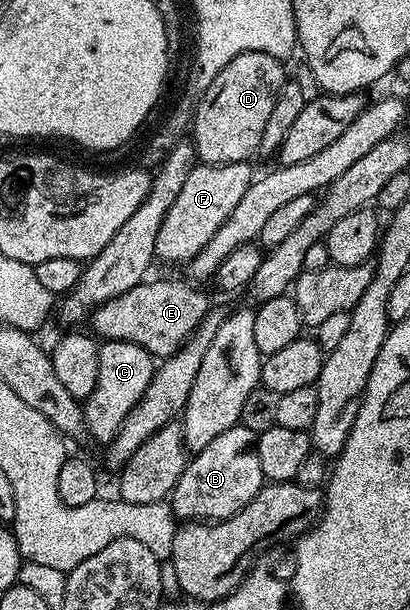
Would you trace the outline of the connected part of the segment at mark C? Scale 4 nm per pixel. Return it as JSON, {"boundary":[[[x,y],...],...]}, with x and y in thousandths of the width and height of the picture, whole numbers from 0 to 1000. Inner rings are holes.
{"boundary":[[[254,559],[241,570],[241,615],[237,616],[237,630],[227,636],[227,643],[200,661],[202,693],[212,697],[212,711],[220,716],[232,716],[244,728],[273,725],[295,702],[305,682],[315,682],[315,675],[324,675],[329,664],[354,649],[354,643],[373,623],[380,605],[380,589],[371,587],[368,579],[354,570],[344,570],[322,561]]]}

